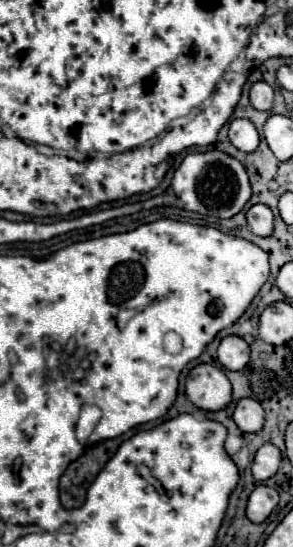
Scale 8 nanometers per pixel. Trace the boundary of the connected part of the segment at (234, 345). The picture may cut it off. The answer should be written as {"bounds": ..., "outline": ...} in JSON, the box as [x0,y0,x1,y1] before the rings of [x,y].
{"bounds":[217,336,249,370],"outline":[[[225,336],[219,344],[217,360],[227,370],[241,370],[249,362],[249,344],[239,336]]]}

